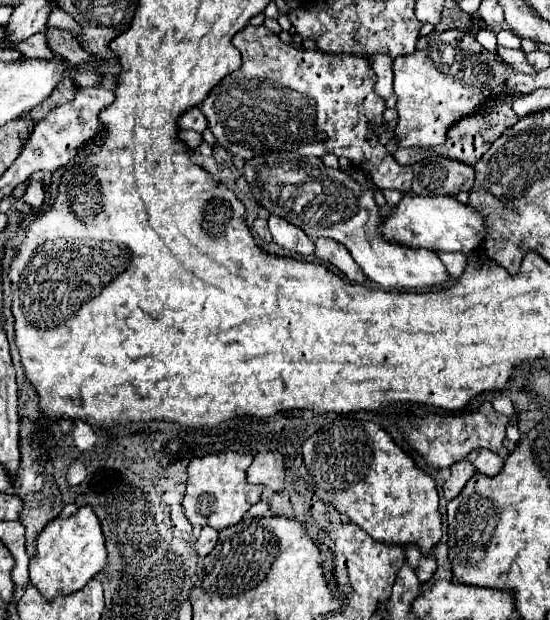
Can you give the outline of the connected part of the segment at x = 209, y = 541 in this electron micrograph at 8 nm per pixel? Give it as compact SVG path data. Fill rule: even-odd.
M202 528L200 536L196 540L196 552L204 558L214 548L216 542L218 542L218 530L214 530L214 528Z

